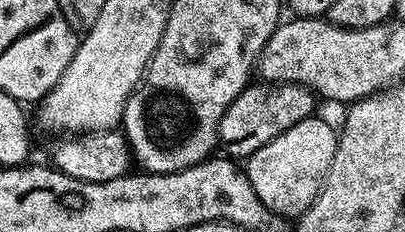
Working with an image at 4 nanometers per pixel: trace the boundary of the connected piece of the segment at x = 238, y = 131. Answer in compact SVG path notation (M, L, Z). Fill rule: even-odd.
M248 85L240 90L234 102L230 102L217 119L218 141L222 145L224 142L232 150L232 152L230 151L232 155L243 154L242 156L249 156L253 152L257 152L257 148L269 144L269 140L276 138L283 130L288 130L293 124L305 118L310 118L316 113L316 95L304 85L258 85Z

